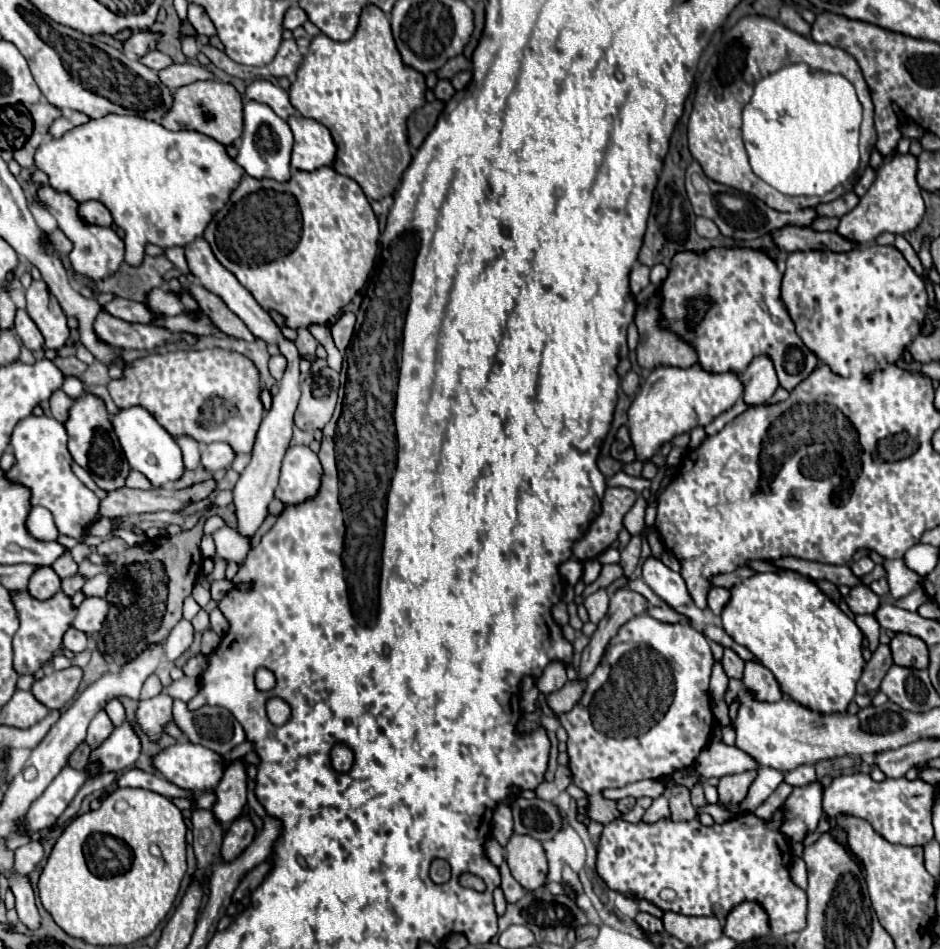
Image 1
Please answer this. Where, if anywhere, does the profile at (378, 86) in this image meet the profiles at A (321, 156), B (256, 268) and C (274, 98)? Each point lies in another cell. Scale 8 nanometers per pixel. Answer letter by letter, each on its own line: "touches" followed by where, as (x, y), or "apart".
A: touches (328, 131)
B: touches (354, 181)
C: touches (291, 103)

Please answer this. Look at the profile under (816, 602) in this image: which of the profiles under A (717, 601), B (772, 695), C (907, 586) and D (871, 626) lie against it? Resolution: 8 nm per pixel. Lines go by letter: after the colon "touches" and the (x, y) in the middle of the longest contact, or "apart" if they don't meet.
A: touches (726, 602)
B: touches (772, 673)
C: apart
D: touches (859, 627)

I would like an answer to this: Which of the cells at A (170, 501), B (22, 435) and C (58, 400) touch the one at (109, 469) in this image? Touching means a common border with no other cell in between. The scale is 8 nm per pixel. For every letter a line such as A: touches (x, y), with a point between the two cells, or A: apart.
A: touches (116, 489)
B: touches (67, 441)
C: touches (68, 411)

